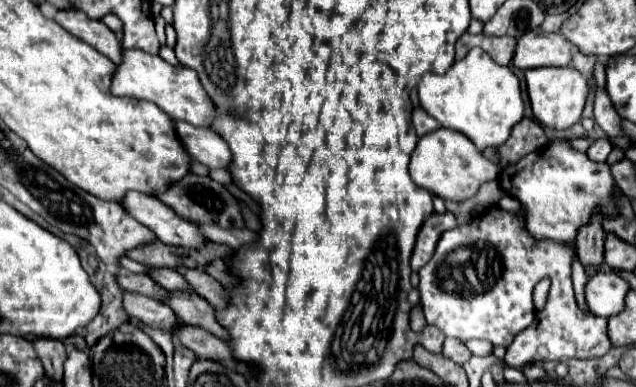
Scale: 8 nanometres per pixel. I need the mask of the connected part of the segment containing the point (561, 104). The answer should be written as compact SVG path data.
M540 67L540 69L528 69L526 71L526 85L528 85L528 97L532 101L534 117L546 125L556 129L568 129L574 125L584 109L584 101L588 95L588 83L586 77L576 71L574 67Z

